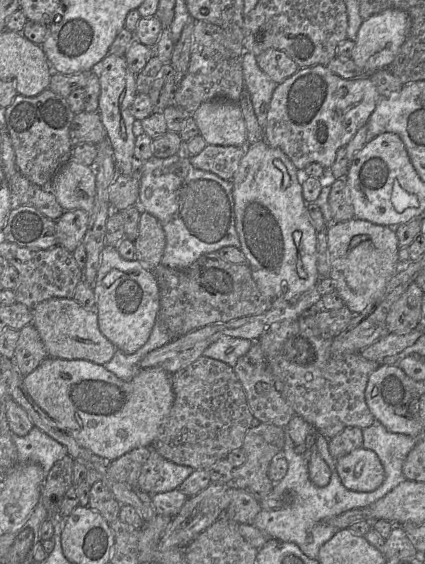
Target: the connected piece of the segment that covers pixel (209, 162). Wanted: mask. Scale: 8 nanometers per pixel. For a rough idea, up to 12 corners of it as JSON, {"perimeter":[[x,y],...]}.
{"perimeter":[[207,144],[189,161],[232,180],[245,146]]}

